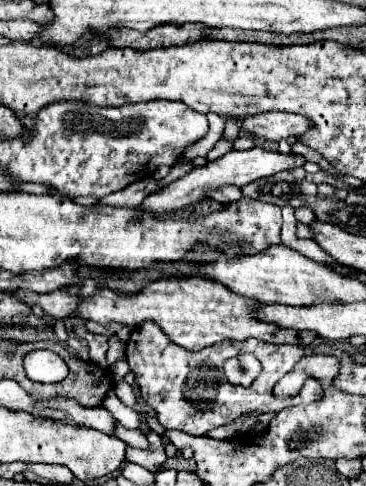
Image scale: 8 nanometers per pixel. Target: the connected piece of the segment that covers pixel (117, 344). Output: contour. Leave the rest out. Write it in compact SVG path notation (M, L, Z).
M111 338L109 340L109 352L107 352L109 364L115 364L123 354L125 354L125 344L119 338Z

